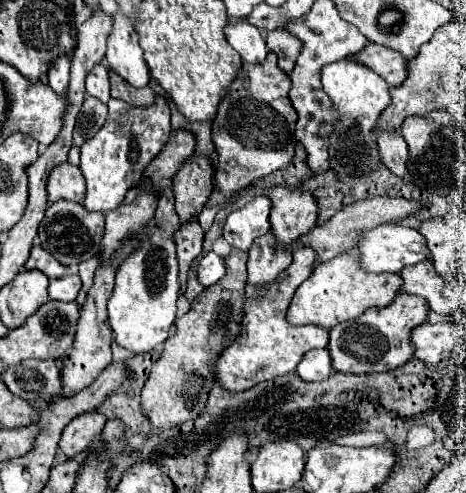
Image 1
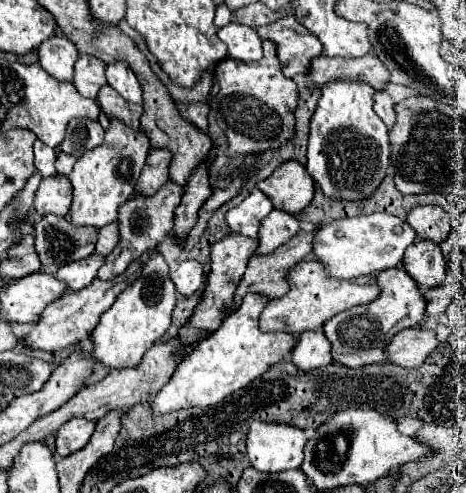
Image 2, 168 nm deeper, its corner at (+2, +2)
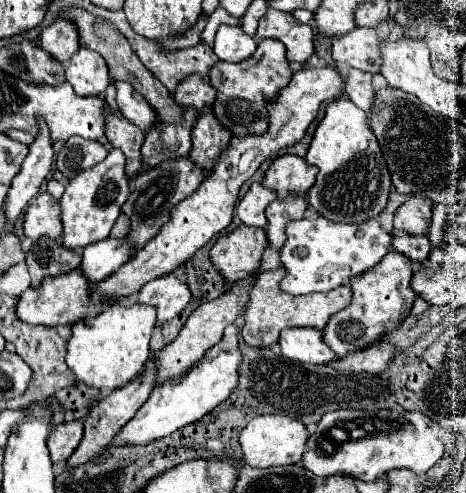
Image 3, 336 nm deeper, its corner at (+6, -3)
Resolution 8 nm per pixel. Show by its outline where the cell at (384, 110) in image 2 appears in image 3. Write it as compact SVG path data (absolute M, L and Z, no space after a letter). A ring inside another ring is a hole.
M347 70L347 96L367 114L371 114L373 100L375 100L375 88L373 88L373 76L359 72L359 70Z

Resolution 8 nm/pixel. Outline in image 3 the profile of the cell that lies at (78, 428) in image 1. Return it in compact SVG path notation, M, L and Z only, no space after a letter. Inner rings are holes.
M73 420L67 424L55 426L47 438L47 446L51 452L53 464L63 464L75 452L81 438L83 438L83 422L81 420Z

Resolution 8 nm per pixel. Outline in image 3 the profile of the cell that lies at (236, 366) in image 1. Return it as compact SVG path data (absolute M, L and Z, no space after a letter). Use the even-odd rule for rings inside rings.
M231 324L225 328L225 334L219 344L209 348L205 356L193 364L193 368L179 380L169 380L163 386L155 388L149 400L137 410L133 420L129 420L115 438L115 444L149 444L157 438L169 436L181 426L187 426L205 414L209 414L215 406L229 398L233 388L239 382L239 366L243 362L243 352L239 348L239 326Z

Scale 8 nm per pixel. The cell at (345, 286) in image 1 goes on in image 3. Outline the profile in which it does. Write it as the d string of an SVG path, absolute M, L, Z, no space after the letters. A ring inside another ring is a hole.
M277 268L277 270L267 270L267 272L259 272L255 286L251 290L251 302L249 308L245 312L245 326L243 326L243 340L249 346L271 346L279 340L281 330L285 328L317 328L323 330L325 324L329 322L329 318L333 314L337 314L339 310L347 308L351 304L353 292L351 286L341 286L329 292L321 292L321 294L305 294L305 296L293 296L287 294L279 288L279 282L285 276L285 268Z

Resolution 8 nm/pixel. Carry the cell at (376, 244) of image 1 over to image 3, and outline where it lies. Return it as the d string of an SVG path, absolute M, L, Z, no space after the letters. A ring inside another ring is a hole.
M323 216L295 220L287 226L287 242L281 248L281 262L287 276L281 280L281 290L289 294L329 292L337 286L349 284L353 276L371 270L385 254L391 252L395 234L383 230L379 220L363 224L331 222Z

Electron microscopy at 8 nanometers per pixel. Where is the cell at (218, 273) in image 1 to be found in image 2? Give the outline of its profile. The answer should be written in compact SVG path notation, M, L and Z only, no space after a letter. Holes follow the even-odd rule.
M181 261L169 277L181 297L189 297L203 287L203 267L197 261Z

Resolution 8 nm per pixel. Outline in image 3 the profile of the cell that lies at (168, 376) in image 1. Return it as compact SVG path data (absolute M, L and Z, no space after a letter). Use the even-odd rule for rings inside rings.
M241 224L237 230L217 238L215 246L211 248L211 262L225 278L225 284L233 284L259 268L263 250L265 230L245 228L245 224Z

